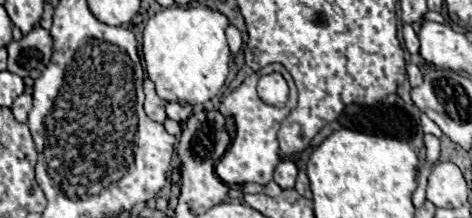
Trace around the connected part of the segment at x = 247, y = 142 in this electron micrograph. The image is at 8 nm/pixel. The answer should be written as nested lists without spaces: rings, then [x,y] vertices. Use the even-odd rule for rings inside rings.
[[[272,63],[264,69],[258,71],[260,77],[254,73],[250,77],[244,79],[244,83],[234,89],[230,95],[224,97],[224,101],[220,103],[220,111],[226,115],[226,117],[232,117],[234,119],[234,125],[236,125],[236,131],[234,131],[234,139],[232,139],[232,145],[228,149],[228,153],[224,153],[224,157],[220,159],[220,163],[216,165],[216,173],[218,177],[228,183],[228,185],[244,185],[244,183],[260,183],[260,185],[268,185],[272,181],[272,173],[280,161],[280,149],[278,149],[278,129],[280,129],[280,123],[282,119],[296,107],[296,85],[290,77],[290,73],[284,69],[284,65],[280,63]],[[266,73],[286,73],[286,81],[288,81],[288,87],[290,87],[290,97],[288,97],[288,103],[284,107],[272,107],[272,105],[266,105],[260,101],[258,97],[258,103],[256,103],[256,83],[262,75]]]

